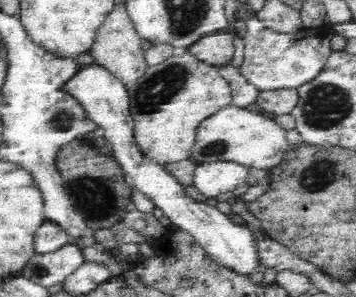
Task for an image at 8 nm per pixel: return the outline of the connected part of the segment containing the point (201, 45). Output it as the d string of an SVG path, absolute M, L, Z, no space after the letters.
M229 30L219 31L215 34L209 34L207 38L199 40L188 50L195 53L201 61L211 63L213 66L223 68L233 62L235 58L235 45L233 45L234 36Z

